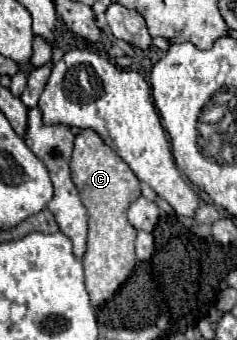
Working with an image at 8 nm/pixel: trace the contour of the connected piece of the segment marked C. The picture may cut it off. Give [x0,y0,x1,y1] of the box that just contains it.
[71,130,141,309]

